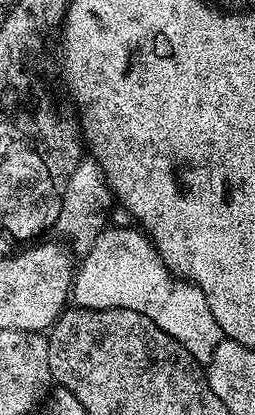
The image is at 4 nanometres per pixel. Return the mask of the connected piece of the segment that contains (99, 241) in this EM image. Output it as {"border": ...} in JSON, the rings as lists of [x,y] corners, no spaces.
{"border":[[[135,226],[104,228],[78,265],[73,281],[73,300],[80,308],[137,310],[137,314],[147,316],[153,322],[157,322],[157,326],[161,326],[165,334],[181,342],[181,346],[185,346],[185,350],[189,350],[189,354],[197,358],[210,358],[221,339],[219,323],[217,318],[213,318],[213,310],[209,310],[209,302],[203,291],[195,284],[188,284],[187,281],[172,276],[170,270],[163,265],[163,259],[157,254],[155,245],[151,243],[146,232]]]}

